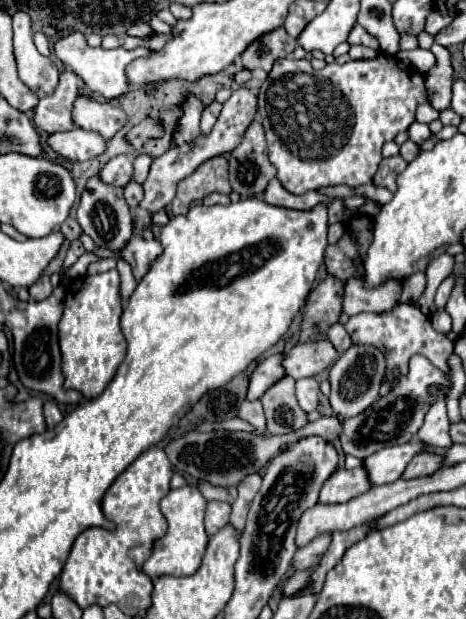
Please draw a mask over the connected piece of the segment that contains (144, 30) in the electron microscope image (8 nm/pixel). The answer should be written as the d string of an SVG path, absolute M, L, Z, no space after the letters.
M139 22L139 24L133 24L131 28L127 28L127 36L139 36L139 38L143 38L143 36L153 36L155 32L151 30L151 26L147 24L147 22Z

